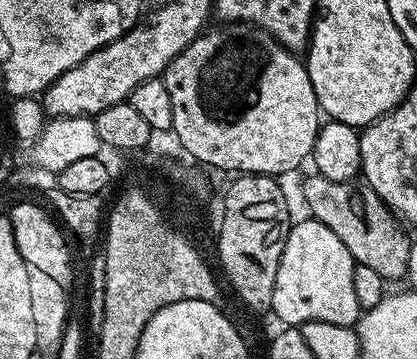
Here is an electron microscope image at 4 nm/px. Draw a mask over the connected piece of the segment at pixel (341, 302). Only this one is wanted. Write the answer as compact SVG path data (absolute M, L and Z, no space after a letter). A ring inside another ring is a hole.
M306 217L302 223L294 222L283 245L279 273L275 273L272 314L277 314L282 319L280 322L285 325L300 325L307 321L331 321L331 325L353 327L363 314L359 301L355 301L354 266L354 252L347 245L343 245L343 241L335 237L335 233L327 229L327 225L312 217Z

